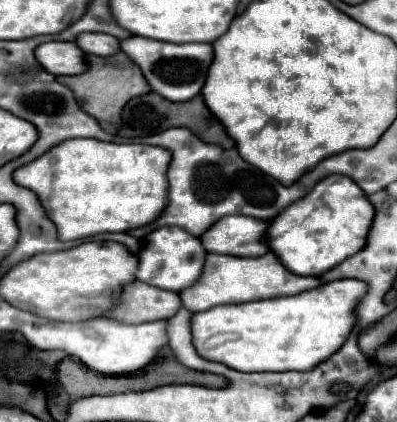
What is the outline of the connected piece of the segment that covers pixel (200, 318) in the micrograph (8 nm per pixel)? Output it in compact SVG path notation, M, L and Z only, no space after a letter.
M335 280L321 284L319 288L301 292L297 296L285 298L267 298L261 302L243 302L237 306L217 306L213 310L197 312L191 318L193 326L193 346L197 354L211 362L221 362L239 372L285 372L289 368L295 370L311 370L323 358L329 358L335 350L339 350L349 336L355 324L355 308L363 298L367 284L361 280Z

